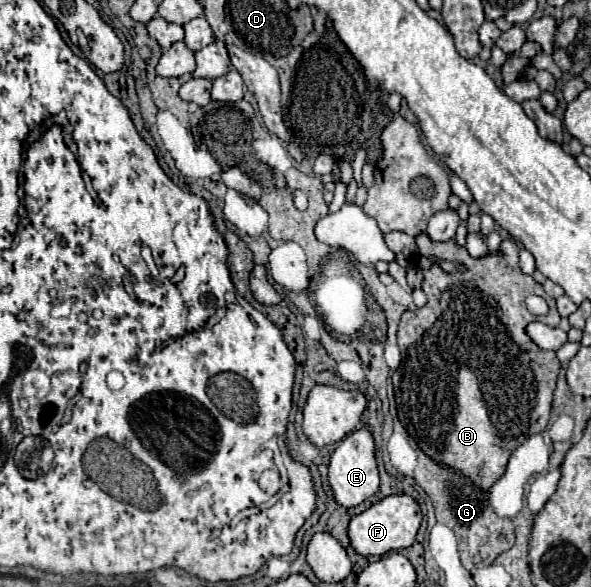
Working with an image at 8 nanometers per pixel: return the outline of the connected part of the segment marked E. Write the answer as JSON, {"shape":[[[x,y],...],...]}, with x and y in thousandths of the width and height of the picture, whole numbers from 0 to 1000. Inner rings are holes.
{"shape":[[[623,729],[599,733],[565,767],[565,773],[558,780],[558,794],[555,794],[555,814],[558,814],[565,848],[569,848],[569,855],[575,862],[582,862],[582,865],[606,862],[606,859],[613,859],[616,852],[623,852],[626,845],[633,845],[640,838],[643,811],[640,811],[633,767],[636,767],[633,743],[629,743],[629,736]]]}

